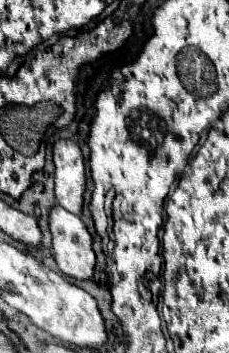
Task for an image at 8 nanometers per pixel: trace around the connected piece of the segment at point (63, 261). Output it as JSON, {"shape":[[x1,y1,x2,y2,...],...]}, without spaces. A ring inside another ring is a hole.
{"shape":[[54,205,50,207,48,223,52,233,52,257,58,269,74,279,90,279,96,257,84,221,60,205]]}

